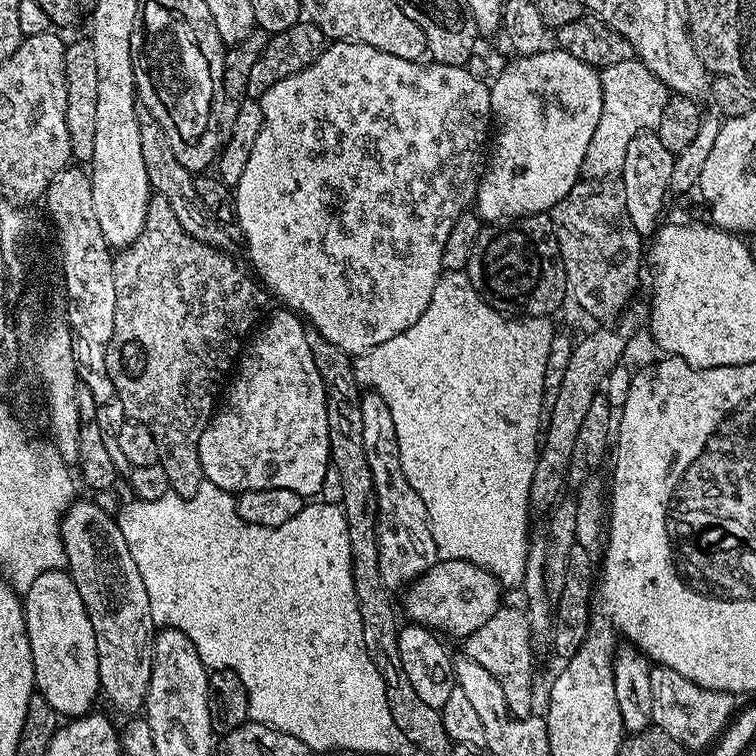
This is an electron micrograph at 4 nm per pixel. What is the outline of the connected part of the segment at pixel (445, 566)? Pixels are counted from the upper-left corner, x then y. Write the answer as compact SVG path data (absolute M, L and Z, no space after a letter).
M440 560L425 576L419 576L411 585L411 619L434 624L432 626L435 629L442 628L454 636L466 638L489 618L494 618L496 611L502 607L500 590L500 580L483 565L472 564L469 560Z

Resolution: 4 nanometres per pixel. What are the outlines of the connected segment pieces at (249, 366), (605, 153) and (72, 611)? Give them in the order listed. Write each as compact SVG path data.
M291 310L276 312L264 325L261 323L255 329L254 335L243 345L238 357L238 363L234 368L234 375L227 385L228 393L223 393L218 407L213 411L212 419L204 428L202 438L198 442L198 454L200 465L204 471L204 479L207 483L225 488L227 492L239 494L250 490L266 490L267 488L281 488L292 490L294 494L305 498L316 498L324 488L324 479L330 476L330 438L328 437L328 396L324 392L324 383L318 374L318 366L314 366L314 358L310 354L310 346L306 342L306 324L297 313Z
M636 58L607 65L600 72L600 84L604 87L602 118L598 118L594 138L590 138L590 146L586 146L583 167L583 171L592 176L608 176L623 169L626 146L630 146L639 132L657 127L670 95L668 87Z
M49 570L34 578L29 592L22 597L24 625L28 631L29 652L32 655L32 669L36 675L35 691L50 702L57 714L64 718L83 715L89 711L88 704L101 691L98 674L98 646L94 638L94 626L90 626L90 614L83 605L82 596L75 588L67 571Z

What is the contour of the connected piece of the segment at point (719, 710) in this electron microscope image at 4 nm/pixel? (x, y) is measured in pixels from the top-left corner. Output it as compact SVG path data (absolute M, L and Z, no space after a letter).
M653 663L648 669L650 676L650 710L652 711L652 724L661 728L670 738L679 738L685 742L690 750L704 748L712 739L715 741L727 727L733 712L734 700L728 694L713 694L703 688L697 688L692 680L688 680L678 670L670 670L665 664Z

